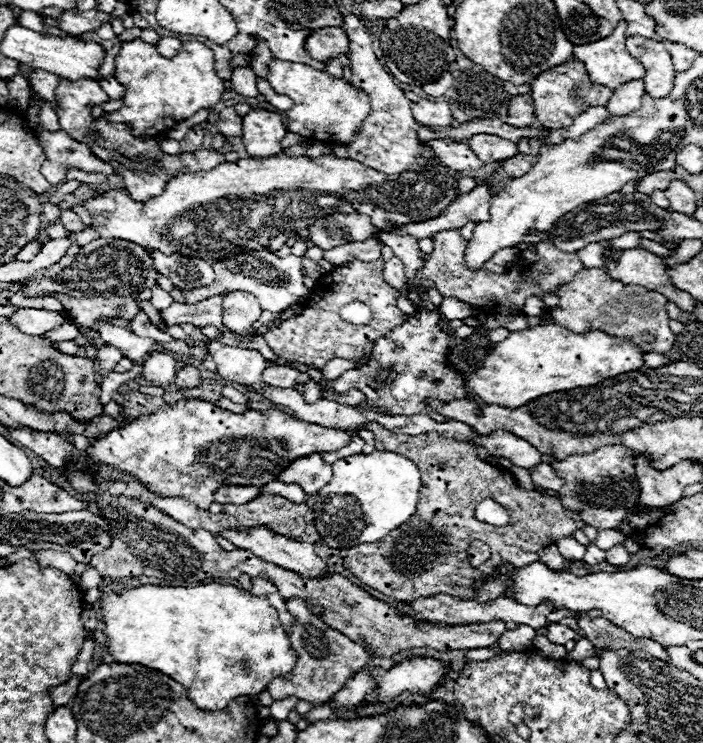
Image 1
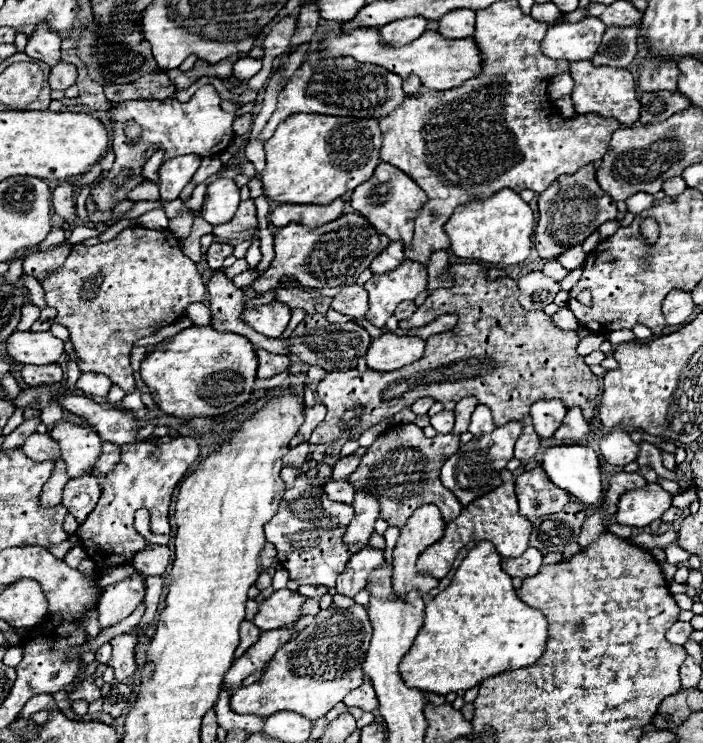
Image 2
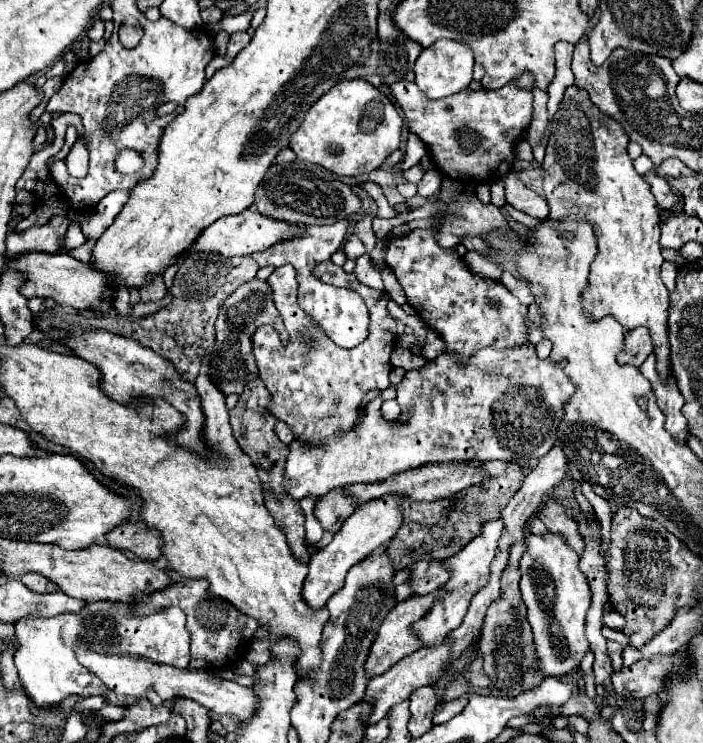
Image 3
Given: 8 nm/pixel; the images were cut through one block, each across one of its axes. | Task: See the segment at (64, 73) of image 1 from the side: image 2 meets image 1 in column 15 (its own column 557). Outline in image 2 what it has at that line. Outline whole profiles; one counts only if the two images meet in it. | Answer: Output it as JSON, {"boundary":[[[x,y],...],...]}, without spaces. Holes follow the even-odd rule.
{"boundary":[[[584,18],[584,20],[574,22],[574,24],[570,24],[570,22],[554,24],[554,26],[550,26],[548,34],[542,40],[542,52],[554,60],[570,60],[570,62],[590,60],[598,52],[604,30],[606,30],[606,26],[598,18]]]}

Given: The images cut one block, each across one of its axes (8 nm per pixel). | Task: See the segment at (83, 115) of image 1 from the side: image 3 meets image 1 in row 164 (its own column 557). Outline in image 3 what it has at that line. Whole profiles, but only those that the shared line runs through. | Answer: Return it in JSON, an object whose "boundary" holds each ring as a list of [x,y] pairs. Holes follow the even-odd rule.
{"boundary":[[[570,86],[564,94],[560,110],[554,116],[552,132],[546,148],[546,158],[542,162],[546,178],[544,178],[544,194],[550,206],[552,218],[576,216],[580,220],[588,220],[594,226],[594,234],[598,240],[598,254],[590,264],[588,286],[582,294],[584,314],[592,320],[602,320],[604,316],[616,318],[626,330],[634,330],[638,326],[646,326],[654,344],[656,370],[660,380],[668,380],[670,370],[670,344],[668,344],[668,290],[660,280],[660,266],[664,262],[660,254],[660,216],[656,200],[648,190],[648,182],[634,170],[632,160],[626,152],[628,136],[624,128],[600,114],[596,106],[592,106],[588,92],[576,86]]]}

